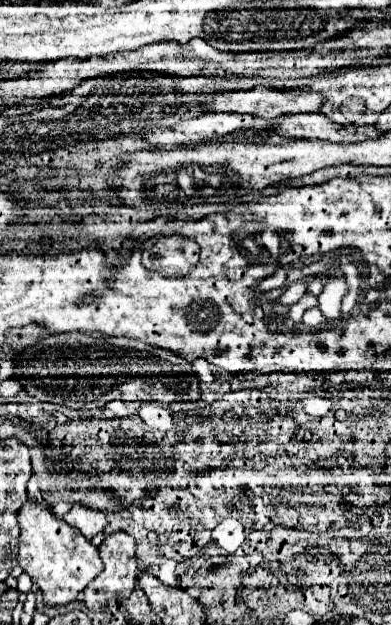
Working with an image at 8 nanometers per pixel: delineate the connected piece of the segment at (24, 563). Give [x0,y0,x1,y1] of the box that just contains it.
[17,503,101,607]

